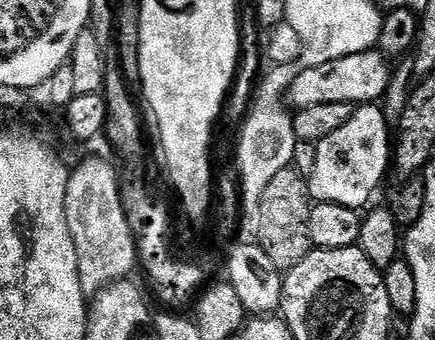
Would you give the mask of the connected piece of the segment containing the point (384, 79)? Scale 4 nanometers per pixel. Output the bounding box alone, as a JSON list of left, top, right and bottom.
[286,49,391,109]

